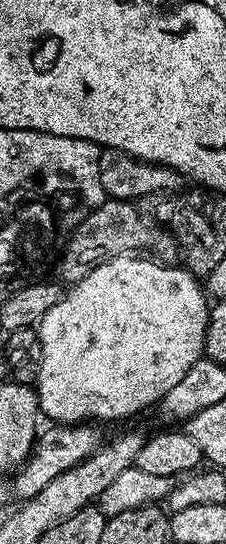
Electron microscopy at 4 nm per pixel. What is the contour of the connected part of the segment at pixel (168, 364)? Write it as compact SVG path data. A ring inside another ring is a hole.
M126 256L123 258L112 258L109 262L99 264L83 280L72 283L62 293L57 303L41 317L36 331L41 337L41 367L37 373L35 389L37 392L37 404L42 415L45 414L53 424L102 424L101 422L117 422L120 418L129 418L132 414L137 414L140 410L145 410L148 406L156 407L179 380L183 380L183 375L191 364L195 364L205 353L205 333L209 327L210 303L205 303L207 299L206 291L199 283L198 275L190 274L188 270L177 266L165 266L164 261L154 260L149 256Z

